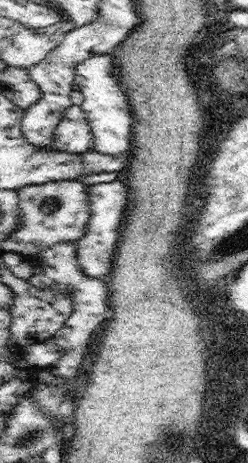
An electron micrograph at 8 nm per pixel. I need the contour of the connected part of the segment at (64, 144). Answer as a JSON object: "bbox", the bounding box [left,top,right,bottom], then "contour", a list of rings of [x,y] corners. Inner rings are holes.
{"bbox":[54,106,96,154],"contour":[[[72,106],[66,118],[60,122],[56,130],[54,150],[84,154],[96,150],[96,136],[92,132],[88,114],[82,106]]]}

